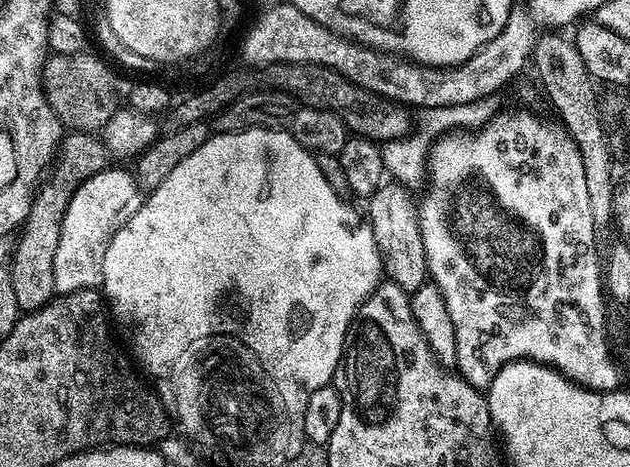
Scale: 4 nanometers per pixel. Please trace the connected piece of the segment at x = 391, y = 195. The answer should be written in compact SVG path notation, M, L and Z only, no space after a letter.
M397 181L383 182L374 195L369 196L370 215L368 222L376 237L379 251L384 258L384 269L389 282L400 285L408 293L420 289L420 285L428 282L430 266L424 253L424 237L420 207L410 196L411 188Z

